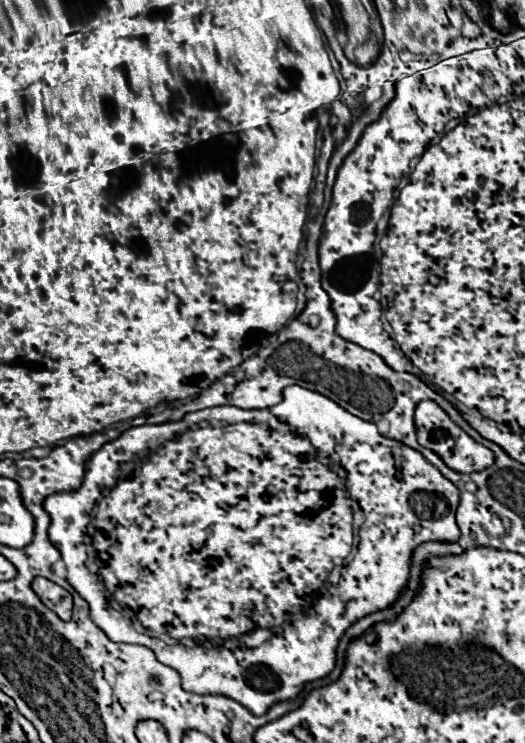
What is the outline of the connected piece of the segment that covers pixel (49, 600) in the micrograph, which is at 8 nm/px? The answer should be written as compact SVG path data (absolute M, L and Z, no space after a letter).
M34 578L32 590L38 594L38 598L46 608L50 608L60 616L60 620L66 622L72 618L72 596L68 590L64 590L62 586L58 586L48 578Z

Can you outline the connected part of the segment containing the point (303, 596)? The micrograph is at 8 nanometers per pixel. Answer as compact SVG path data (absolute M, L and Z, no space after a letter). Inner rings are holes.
M288 386L288 388L286 388L286 390L284 390L284 400L282 400L282 402L280 402L280 404L276 404L276 406L272 406L272 408L270 408L270 410L240 410L240 408L236 408L236 406L214 406L214 408L206 408L206 409L203 409L203 410L198 410L198 412L190 412L190 414L186 414L186 416L184 416L184 418L182 418L182 420L178 420L178 422L166 422L166 424L144 424L144 426L136 426L136 428L130 428L130 430L126 430L126 432L122 432L122 436L118 436L118 438L116 438L116 440L112 440L112 442L106 442L106 444L104 444L104 446L102 446L102 448L100 448L100 450L96 450L96 452L94 452L94 454L92 454L92 456L90 456L90 458L88 458L88 462L86 462L86 474L84 474L84 482L82 482L82 486L80 486L80 488L78 488L78 490L74 490L74 492L58 492L58 494L50 494L50 496L48 496L48 498L46 498L46 500L44 500L44 504L42 504L42 506L44 506L44 510L46 510L46 512L48 512L48 516L50 516L50 528L48 528L48 538L50 538L50 542L52 542L52 544L54 544L54 546L56 546L56 548L58 548L58 550L60 550L60 554L62 554L62 560L64 560L64 564L66 564L66 568L68 568L68 576L66 576L66 580L68 580L68 582L70 582L70 586L72 586L72 588L74 588L74 590L76 590L76 592L78 592L78 594L80 594L80 596L82 596L82 598L84 598L84 600L86 600L86 602L88 602L88 604L90 604L90 616L92 616L92 620L94 620L94 622L96 622L96 624L98 624L98 628L100 628L100 630L102 630L102 632L104 632L104 634L106 634L106 636L108 636L108 638L110 638L110 640L112 640L112 642L126 642L126 644L140 644L140 646L146 646L146 648L150 648L150 650L152 650L152 652L154 652L154 656L156 656L156 658L158 658L158 660L160 660L160 662L162 662L162 664L166 664L166 666L170 666L170 668L174 668L174 670L176 670L176 672L178 672L178 674L180 674L180 676L182 676L182 688L184 688L184 690L188 690L188 692L194 692L194 694L220 694L220 696L228 696L228 698L232 698L232 700L236 700L236 702L240 702L240 704L242 704L242 706L244 706L244 708L248 708L248 710L250 710L250 712L252 712L252 714L254 714L254 716L262 716L262 714L266 714L266 712L268 712L268 710L270 710L270 708L272 708L272 706L274 706L274 704L278 704L278 702L286 702L286 700L292 700L292 698L296 698L296 696L298 696L298 694L300 694L300 690L302 690L302 688L304 688L304 686L306 686L306 684L310 684L310 682L314 682L314 680L320 680L320 678L326 678L326 676L328 676L328 674L330 674L330 672L332 672L332 670L334 670L334 664L336 664L336 648L338 648L338 642L340 642L340 638L342 638L342 636L344 636L344 632L346 632L346 628L348 628L348 626L350 626L350 624L354 624L354 622L356 622L356 620L360 620L360 618L364 618L364 616L366 616L366 614L372 614L372 612L378 612L378 610L386 610L386 608L388 608L388 606L392 606L392 604L394 604L394 602L396 602L396 600L398 600L398 596L400 596L400 594L402 594L402 592L404 592L404 590L406 590L406 586L408 586L408 576L410 576L410 566L412 566L412 552L414 552L414 550L416 550L416 548L418 548L418 544L424 544L424 542L448 542L448 544L452 544L452 542L458 542L458 538L460 538L460 528L458 528L458 524L456 524L456 518L454 518L454 514L456 514L456 508L458 508L458 496L460 496L460 492L458 492L458 488L456 488L456 486L454 486L454 484L452 484L452 482L450 482L450 480L448 480L448 478L444 478L444 476L442 476L442 474L440 474L440 472L438 472L438 470L436 470L436 468L434 468L434 466L432 466L432 464L430 464L430 462L428 462L428 460L426 460L426 458L424 458L424 456L422 456L422 454L420 454L420 452L418 452L418 450L412 450L412 448L406 448L406 444L398 444L398 442L396 442L396 440L390 440L390 438L386 438L386 436L382 436L382 434L380 434L380 432L378 432L378 428L376 428L376 424L372 424L372 422L366 422L366 420L362 420L362 418L358 418L358 416L354 416L354 414L350 414L350 412L346 412L346 410L344 410L344 408L340 408L340 406L338 406L338 404L336 404L336 402L334 402L334 400L330 400L330 398L328 398L328 396L322 396L322 394L318 394L318 392L314 392L314 390L308 390L308 388L302 388L302 386ZM314 448L316 448L316 450L320 450L320 452L322 452L322 454L328 454L328 456L330 456L330 462L332 462L332 464L340 464L340 466L344 466L344 470L346 470L346 472L348 472L348 476L346 476L346 478L340 478L340 476L338 476L338 472L336 472L336 470L334 470L334 468L332 468L332 466L330 466L330 464L322 464L322 462L318 462L318 460L316 460L316 456L314 456ZM128 462L132 462L132 464L136 464L136 466L134 466L134 468L132 468L132 470L130 470L130 472L128 472L128 474L126 474L126 476L124 476L124 474L122 474L122 472L120 472L120 468L122 468L122 464L128 464ZM348 496L350 496L350 498L354 498L354 500L358 500L358 504L360 504L360 508L362 508L362 510L364 510L364 512L366 512L366 522L364 522L364 524L362 524L362 526L360 526L360 532L358 532L358 534L360 534L360 546L358 546L358 552L356 552L356 556L354 556L354 558L352 558L352 562L350 562L350 564L348 564L348 566L344 566L344 568L342 568L342 580L340 580L340 582L338 582L338 586L328 586L328 588L326 588L326 584L328 584L328 576L330 576L330 572L332 572L332 570L334 570L334 568L336 568L336 566L342 566L342 564L344 564L344 560L346 560L346 556L348 556L348 554L350 554L350 550L352 550L352 546L354 546L354 528L352 528L352 520L354 520L354 510L352 510L352 506L350 506L350 504L348 504L348 502L350 502L350 498L348 498ZM96 502L100 502L100 504L98 504L98 512L96 512L96 532L94 532L94 536L88 536L88 534L86 534L86 526L88 526L88 522L90 522L90 520L92 520L92 518L90 518L90 512L92 512L92 506L94 506L94 504L96 504ZM88 542L92 542L92 546L94 546L94 550L96 550L96 554L100 554L100 556L104 556L104 554L106 554L106 556L108 556L108 560L106 560L106 566L104 566L104 568L108 568L108 570L100 570L100 572L98 572L98 576L94 576L94 574L92 574L92 572L88 572L88 570L86 570L86 568L84 568L84 560L86 560L86 544L88 544ZM106 592L110 592L110 594L112 594L112 598L114 598L114 600L116 600L116 602L118 602L118 604L120 604L120 606L122 606L122 608L130 608L130 610L134 610L134 612L136 612L136 618L138 618L138 622L140 622L140 624L142 624L142 626L144 626L144 628L146 628L146 630L154 630L154 632L158 632L158 634L168 634L168 636L170 636L170 638L174 638L174 640L194 640L194 644L188 644L188 646L184 646L184 644L172 644L172 646L166 646L166 644L164 644L164 642L160 642L160 640L156 640L156 638L150 638L150 636L146 636L146 634L140 634L140 632L136 632L136 630L134 630L134 622L132 622L132 618L130 618L130 616L126 616L126 614L122 614L122 612L118 612L118 610L114 610L114 608L110 608L110 606L108 606L108 600L106 600L106 596L104 596L104 594L106 594ZM284 624L286 624L286 632L282 632L282 634L278 634L278 636L272 636L272 638L270 638L270 640L268 640L268 642L264 642L264 644L262 644L262 646L260 646L260 648L252 648L252 650L250 650L250 648L244 648L244 650L242 650L242 648L238 648L238 650L234 650L234 652L232 652L232 650L226 650L226 648L222 648L222 642L226 642L226 640L234 640L234 638L238 638L238 636L240 636L240 634L244 634L244 632L250 632L250 630L256 630L256 628L276 628L276 626L284 626Z

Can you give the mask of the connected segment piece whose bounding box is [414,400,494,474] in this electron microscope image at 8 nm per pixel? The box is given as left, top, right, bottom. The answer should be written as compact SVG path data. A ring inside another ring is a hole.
M432 400L420 402L416 406L414 422L416 422L416 432L418 432L418 442L424 448L430 448L432 452L436 452L448 468L462 474L470 474L470 472L482 472L482 468L488 468L490 464L494 464L494 452L478 444L476 440L472 440L458 424L450 420L450 416L436 402Z

